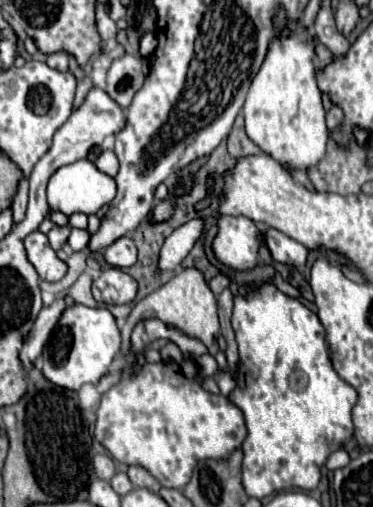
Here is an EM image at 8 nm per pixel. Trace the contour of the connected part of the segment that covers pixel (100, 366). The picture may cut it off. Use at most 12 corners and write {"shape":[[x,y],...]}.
{"shape":[[110,310],[62,312],[40,358],[52,384],[98,384],[118,350]]}

